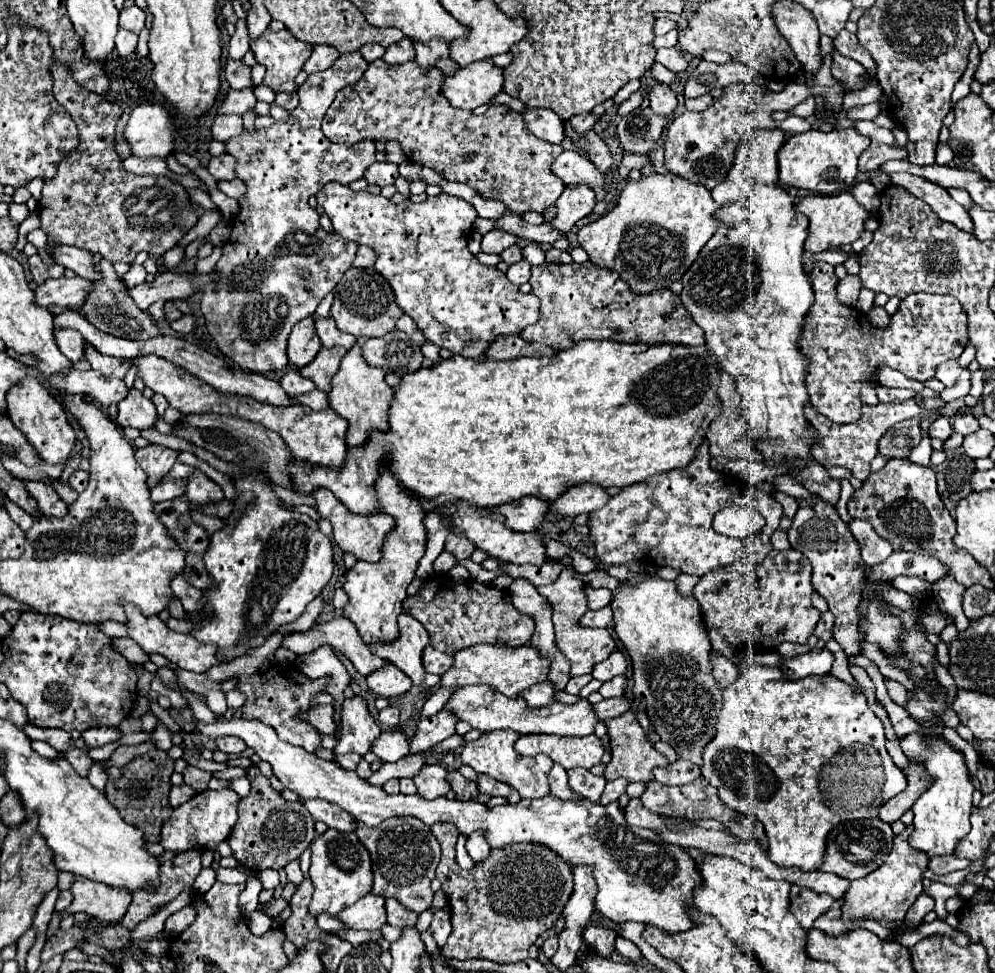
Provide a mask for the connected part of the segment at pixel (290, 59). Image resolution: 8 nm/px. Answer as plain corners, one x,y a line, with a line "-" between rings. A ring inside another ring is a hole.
266,30
260,38
250,42
250,52
256,62
266,66
264,84
278,92
296,92
296,74
310,58
314,46
296,40
288,30

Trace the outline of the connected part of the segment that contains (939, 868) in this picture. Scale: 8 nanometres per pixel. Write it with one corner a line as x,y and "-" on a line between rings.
936,856
928,862
928,868
934,874
948,874
954,870
964,870
970,864
970,860
966,858
958,858
958,856

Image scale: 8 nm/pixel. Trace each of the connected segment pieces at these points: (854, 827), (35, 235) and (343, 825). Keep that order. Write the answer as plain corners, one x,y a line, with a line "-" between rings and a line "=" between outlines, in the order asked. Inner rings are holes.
862,818
862,820
844,820
826,840
826,860
822,862
820,872
832,872
846,880
858,880
874,872
892,850
892,828
880,818
=
32,230
32,232
28,234
28,242
32,242
32,244
38,248
38,254
42,256
42,260
44,260
46,264
54,264
54,260
50,260
50,258
46,256
46,250
44,250
46,234
42,234
42,230
=
304,800
306,808
310,810
310,814
314,816
314,820
322,820
326,822
330,828
338,828
342,832
352,832
354,828
354,818
344,812
340,806
332,804
332,802
326,802
326,800

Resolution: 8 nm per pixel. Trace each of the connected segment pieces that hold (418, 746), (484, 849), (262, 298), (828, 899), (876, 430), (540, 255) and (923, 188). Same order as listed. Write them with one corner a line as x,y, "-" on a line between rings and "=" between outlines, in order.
448,708
440,710
434,716
428,718
420,718
418,722
418,732
416,736
410,740
410,754
418,754
418,752
426,752
430,748
434,748
436,744
440,744
442,740
446,740
448,736
452,736
456,730
458,718
454,714
450,714
=
474,832
474,836
468,836
466,840
466,850
472,856
472,860
478,862
490,854
490,844
486,844
486,838
482,836
482,832
=
358,52
342,54
332,68
310,74
298,88
300,104
290,112
288,122
274,122
270,128
254,132
248,132
244,128
244,132
234,136
234,140
226,142
226,154
236,158
236,178
246,184
246,192
238,200
240,212
232,220
232,234
224,242
222,256
214,268
214,272
218,272
222,280
216,280
214,284
210,284
210,288
204,288
202,314
206,318
206,328
216,340
220,352
236,362
242,370
260,374
282,370
288,364
286,340
294,324
312,316
320,300
340,282
344,272
352,266
358,246
354,242
342,240
342,236
338,236
336,232
326,232
318,222
320,216
316,216
316,212
310,208
308,198
328,182
349,186
354,180
360,180
364,176
364,170
376,162
374,142
364,140
354,146
334,144
320,130
324,112
330,108
336,92
348,84
356,84
366,68
368,62
362,60
=
792,886
792,896
798,900
796,906
800,908
792,908
796,920
804,926
804,928
812,928
812,922
822,916
830,906
832,902
836,902
832,896
822,896
822,894
816,894
816,892
810,892
810,890
804,890
800,886
=
894,400
890,404
862,406
862,416
850,424
834,424
826,416
822,416
818,410
814,410
812,404
806,404
804,412
806,412
806,420
810,420
810,424
814,424
814,430
818,432
818,448
814,448
812,452
814,460
818,460
820,464
844,466
852,472
852,476
864,482
870,472
870,462
878,454
878,442
886,434
888,428
892,428
898,422
914,418
914,416
928,418
936,414
938,410
924,410
914,400
=
528,242
524,248
522,248
522,252
524,252
524,260
528,260
530,264
534,264
534,266
538,266
538,264
544,264
544,250
540,248
540,244
536,244
536,242
=
902,172
902,174
892,174
892,184
906,188
908,192
912,192
914,196
918,196
920,200
924,200
930,210
944,222
952,222
958,228
962,228
964,232
972,232
974,224
968,216
968,212
964,210
964,206
960,206
958,202
952,200
952,196
938,184
928,182
926,178
918,178
914,174

